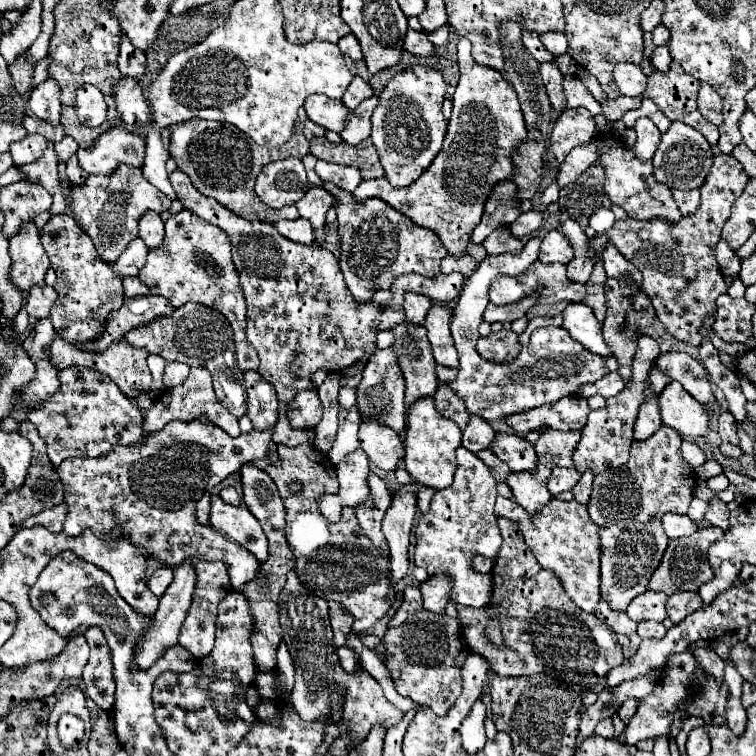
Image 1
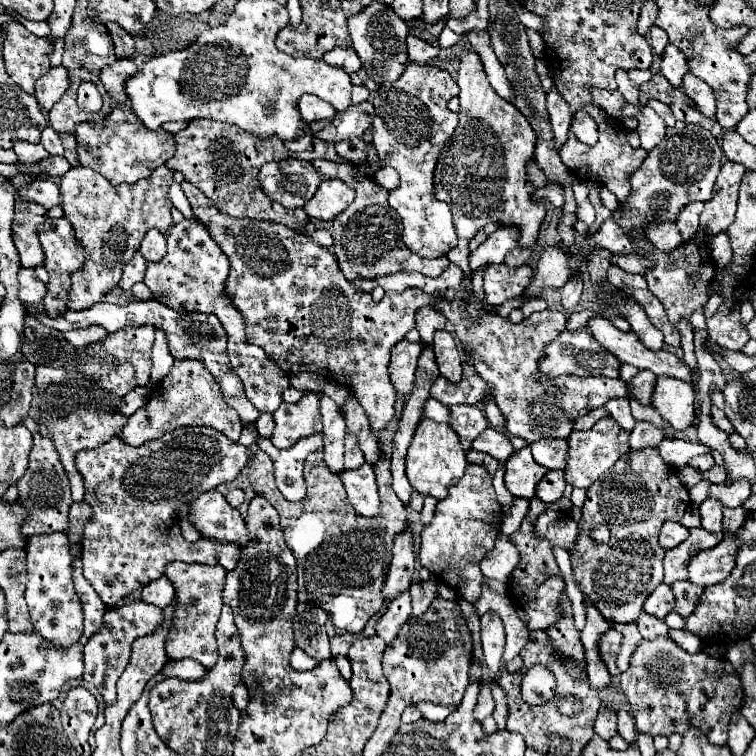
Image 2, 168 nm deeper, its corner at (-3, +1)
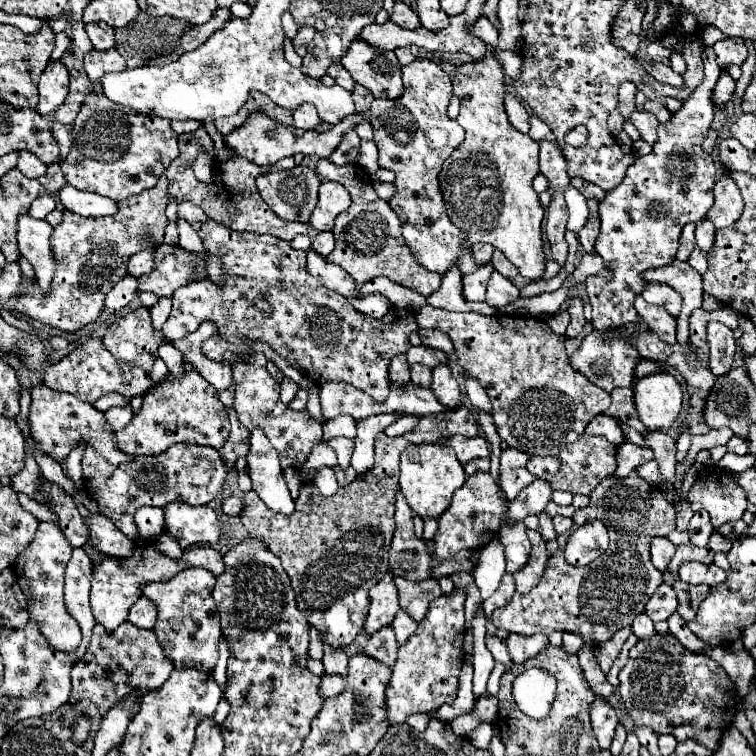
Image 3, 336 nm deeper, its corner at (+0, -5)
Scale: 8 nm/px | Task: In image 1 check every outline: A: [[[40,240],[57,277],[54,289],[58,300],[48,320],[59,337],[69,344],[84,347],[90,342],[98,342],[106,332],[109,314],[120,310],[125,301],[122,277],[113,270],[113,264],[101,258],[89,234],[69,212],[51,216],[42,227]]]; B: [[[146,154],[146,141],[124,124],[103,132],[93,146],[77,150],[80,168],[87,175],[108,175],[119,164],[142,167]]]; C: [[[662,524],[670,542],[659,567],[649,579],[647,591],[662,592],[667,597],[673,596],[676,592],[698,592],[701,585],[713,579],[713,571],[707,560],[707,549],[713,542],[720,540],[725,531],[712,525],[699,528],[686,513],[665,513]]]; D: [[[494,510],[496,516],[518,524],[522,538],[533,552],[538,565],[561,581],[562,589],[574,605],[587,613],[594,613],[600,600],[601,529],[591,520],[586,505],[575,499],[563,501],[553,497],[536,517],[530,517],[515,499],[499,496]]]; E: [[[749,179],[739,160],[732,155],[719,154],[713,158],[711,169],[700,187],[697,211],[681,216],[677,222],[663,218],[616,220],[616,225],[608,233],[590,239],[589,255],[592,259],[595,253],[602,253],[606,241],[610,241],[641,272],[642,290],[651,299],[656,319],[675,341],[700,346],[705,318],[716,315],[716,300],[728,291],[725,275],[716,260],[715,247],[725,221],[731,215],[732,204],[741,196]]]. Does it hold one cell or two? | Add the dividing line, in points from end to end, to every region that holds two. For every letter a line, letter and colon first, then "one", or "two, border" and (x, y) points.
A: one
B: one
C: two, border (698, 528), (689, 535), (670, 540)
D: one
E: one

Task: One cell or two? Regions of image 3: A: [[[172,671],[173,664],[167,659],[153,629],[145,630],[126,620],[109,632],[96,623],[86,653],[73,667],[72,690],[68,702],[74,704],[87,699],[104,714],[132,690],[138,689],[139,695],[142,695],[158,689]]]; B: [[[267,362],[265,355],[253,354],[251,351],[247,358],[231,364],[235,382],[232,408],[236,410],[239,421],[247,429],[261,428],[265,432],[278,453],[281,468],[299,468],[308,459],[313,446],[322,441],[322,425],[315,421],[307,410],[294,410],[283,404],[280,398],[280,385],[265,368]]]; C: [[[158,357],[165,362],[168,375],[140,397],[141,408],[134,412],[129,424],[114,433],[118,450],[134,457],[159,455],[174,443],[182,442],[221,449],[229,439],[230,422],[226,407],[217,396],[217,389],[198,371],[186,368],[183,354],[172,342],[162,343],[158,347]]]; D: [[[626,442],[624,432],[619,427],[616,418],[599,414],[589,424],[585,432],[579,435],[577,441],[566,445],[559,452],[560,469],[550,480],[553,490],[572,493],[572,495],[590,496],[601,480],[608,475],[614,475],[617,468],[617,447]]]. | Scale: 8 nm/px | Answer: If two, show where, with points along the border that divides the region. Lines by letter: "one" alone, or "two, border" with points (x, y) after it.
A: one
B: one
C: one
D: two, border (583, 432), (586, 434), (602, 435), (618, 445)

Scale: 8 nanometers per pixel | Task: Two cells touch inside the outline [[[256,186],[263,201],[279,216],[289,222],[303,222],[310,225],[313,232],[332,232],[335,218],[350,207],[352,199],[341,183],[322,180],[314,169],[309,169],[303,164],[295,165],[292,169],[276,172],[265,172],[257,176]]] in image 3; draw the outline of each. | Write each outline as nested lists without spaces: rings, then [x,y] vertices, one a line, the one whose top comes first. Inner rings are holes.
[[[303,164],[295,165],[292,169],[276,172],[265,172],[257,176],[256,186],[263,201],[279,216],[289,222],[308,223],[311,212],[318,201],[318,189],[322,178],[318,177],[314,169],[309,169]]]
[[[322,180],[318,201],[308,224],[313,232],[332,232],[335,218],[350,207],[352,199],[341,183]]]

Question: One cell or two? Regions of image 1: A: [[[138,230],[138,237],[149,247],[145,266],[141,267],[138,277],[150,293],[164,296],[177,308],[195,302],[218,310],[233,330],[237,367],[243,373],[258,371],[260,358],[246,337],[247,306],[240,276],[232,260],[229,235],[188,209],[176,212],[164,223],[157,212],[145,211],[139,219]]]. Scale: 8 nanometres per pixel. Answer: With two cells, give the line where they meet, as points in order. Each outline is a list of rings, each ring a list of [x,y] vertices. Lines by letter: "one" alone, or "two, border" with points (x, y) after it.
A: two, border (164, 223), (164, 236), (161, 243), (149, 249)

